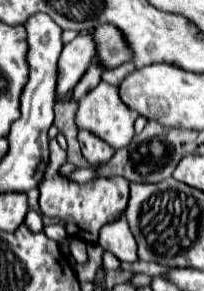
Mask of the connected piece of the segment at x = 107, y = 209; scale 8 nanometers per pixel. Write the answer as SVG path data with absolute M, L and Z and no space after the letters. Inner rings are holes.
M50 140L50 164L46 168L44 180L38 186L40 190L40 212L44 216L54 216L64 220L68 236L84 242L84 244L96 244L100 228L120 216L128 202L128 180L122 176L112 178L94 178L86 184L78 184L66 176L60 174L60 166L66 164L66 150L58 146L58 142Z

